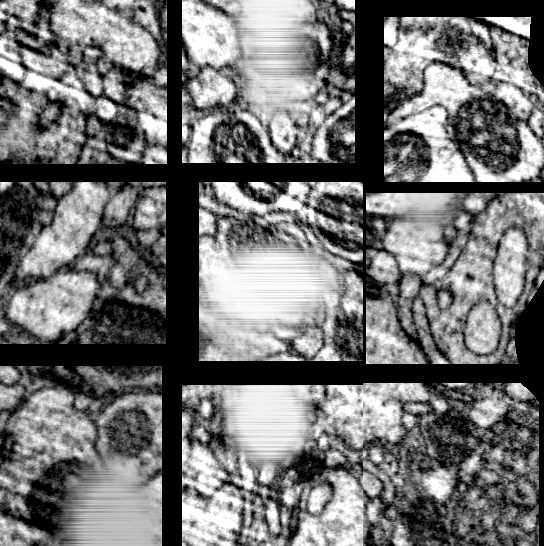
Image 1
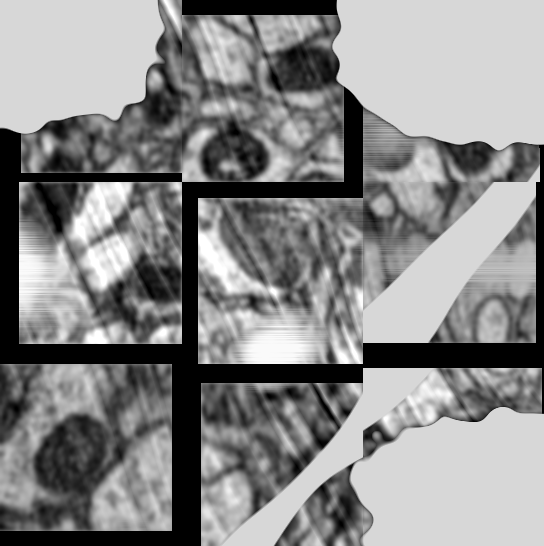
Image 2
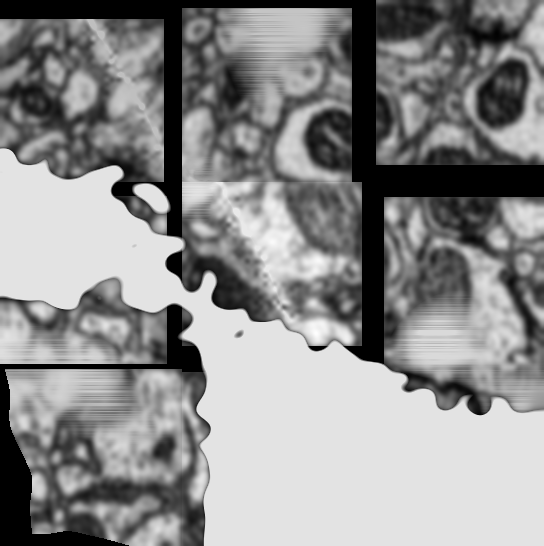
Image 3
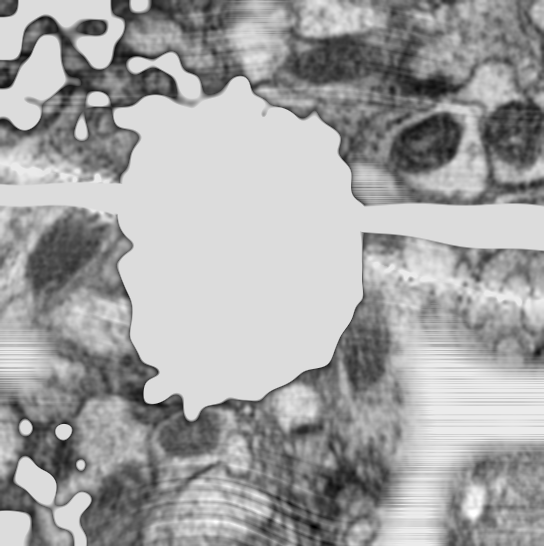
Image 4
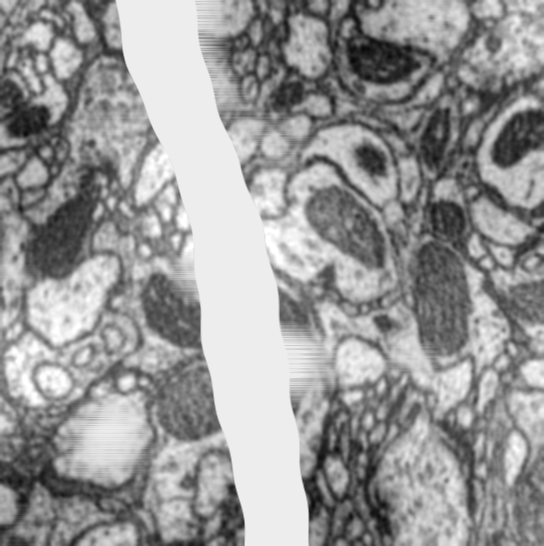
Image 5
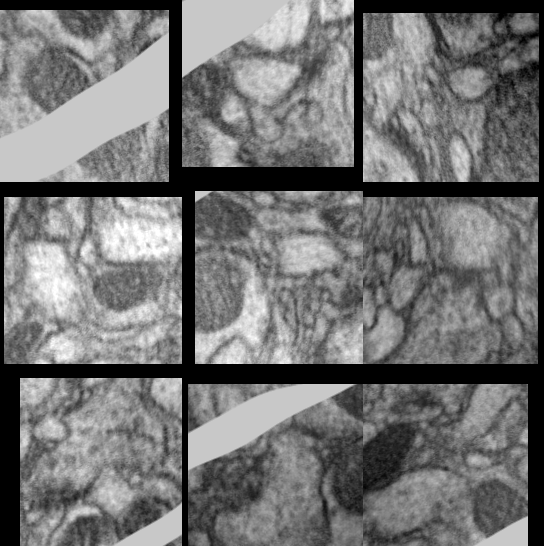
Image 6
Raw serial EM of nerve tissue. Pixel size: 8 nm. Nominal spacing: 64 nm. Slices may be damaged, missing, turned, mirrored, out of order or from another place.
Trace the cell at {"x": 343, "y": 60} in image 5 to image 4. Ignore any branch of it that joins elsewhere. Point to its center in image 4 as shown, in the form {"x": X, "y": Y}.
{"x": 344, "y": 71}

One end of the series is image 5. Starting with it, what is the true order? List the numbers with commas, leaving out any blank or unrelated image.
5, 6, 3, 4, 1, 2

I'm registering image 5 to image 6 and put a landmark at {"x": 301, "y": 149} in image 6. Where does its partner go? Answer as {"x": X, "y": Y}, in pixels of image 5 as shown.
{"x": 535, "y": 288}

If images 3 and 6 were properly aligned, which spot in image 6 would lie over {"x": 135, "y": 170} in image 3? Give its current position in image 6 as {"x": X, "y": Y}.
{"x": 428, "y": 400}

